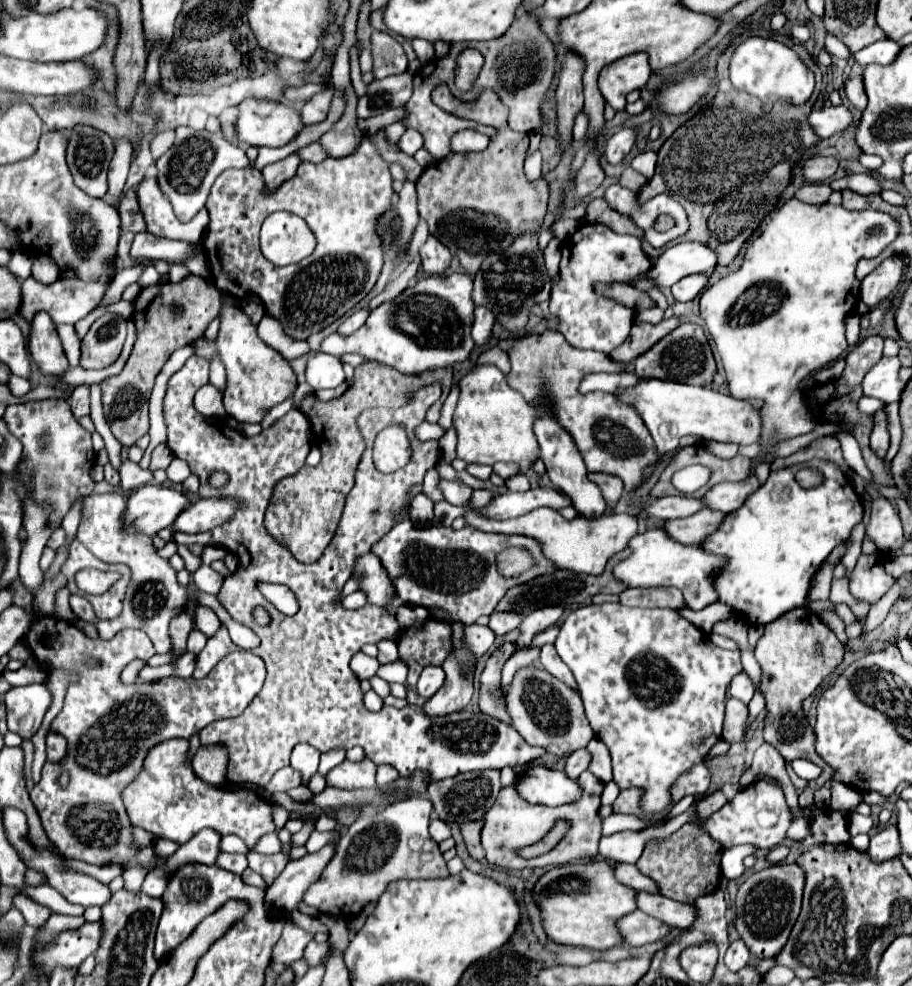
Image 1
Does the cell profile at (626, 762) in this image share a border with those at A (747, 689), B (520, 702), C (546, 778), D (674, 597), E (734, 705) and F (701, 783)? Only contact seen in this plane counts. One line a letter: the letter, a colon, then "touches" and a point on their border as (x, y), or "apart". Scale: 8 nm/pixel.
A: touches (731, 681)
B: touches (585, 714)
C: apart
D: touches (647, 607)
E: touches (724, 716)
F: touches (683, 773)

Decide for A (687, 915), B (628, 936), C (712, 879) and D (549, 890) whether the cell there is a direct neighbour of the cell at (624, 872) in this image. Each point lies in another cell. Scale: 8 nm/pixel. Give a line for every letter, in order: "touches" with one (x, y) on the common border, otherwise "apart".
A: touches (646, 891)
B: apart
C: touches (647, 876)
D: touches (621, 882)

